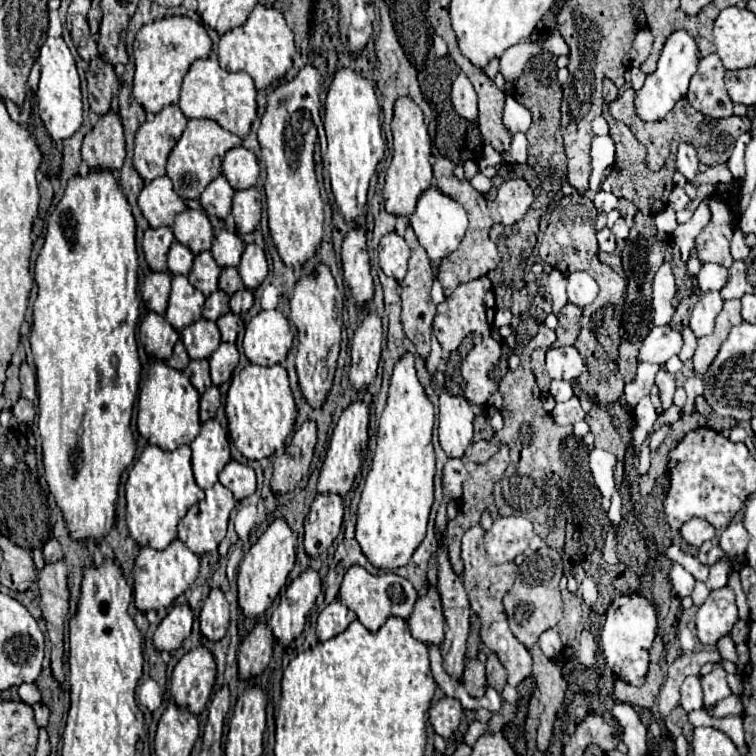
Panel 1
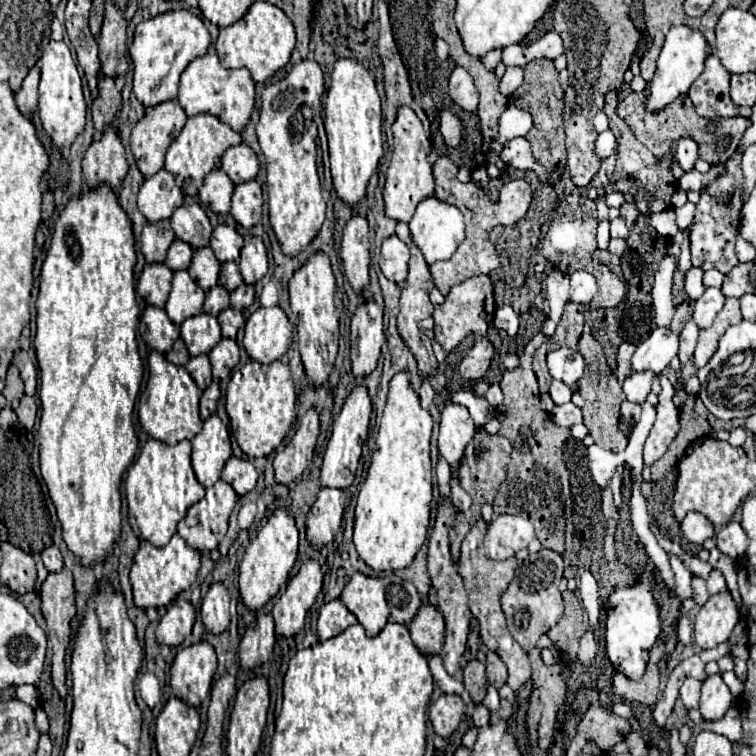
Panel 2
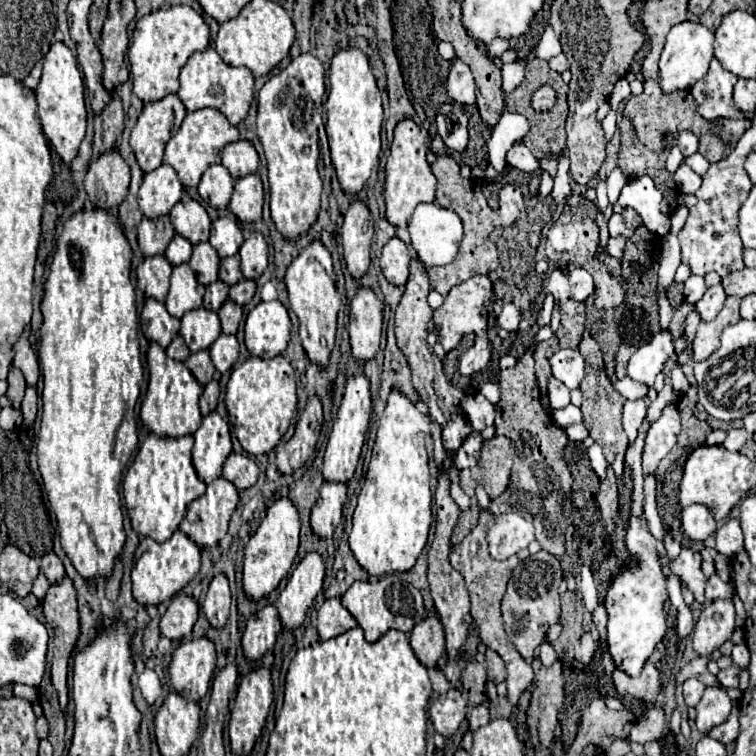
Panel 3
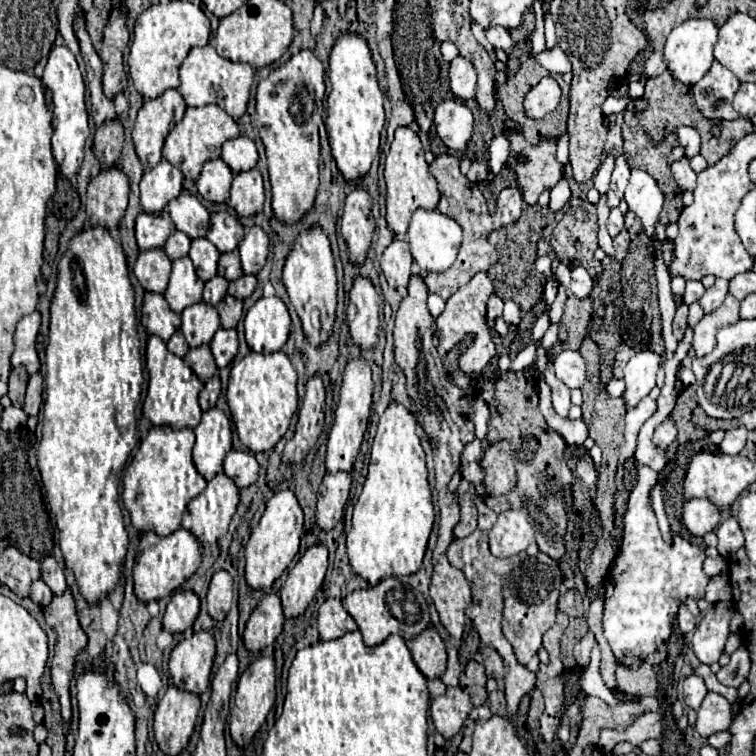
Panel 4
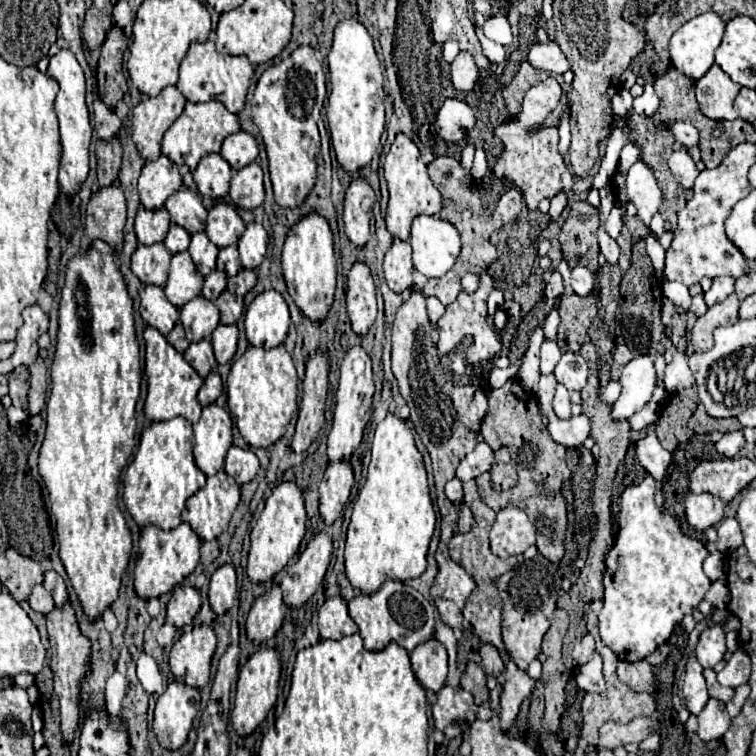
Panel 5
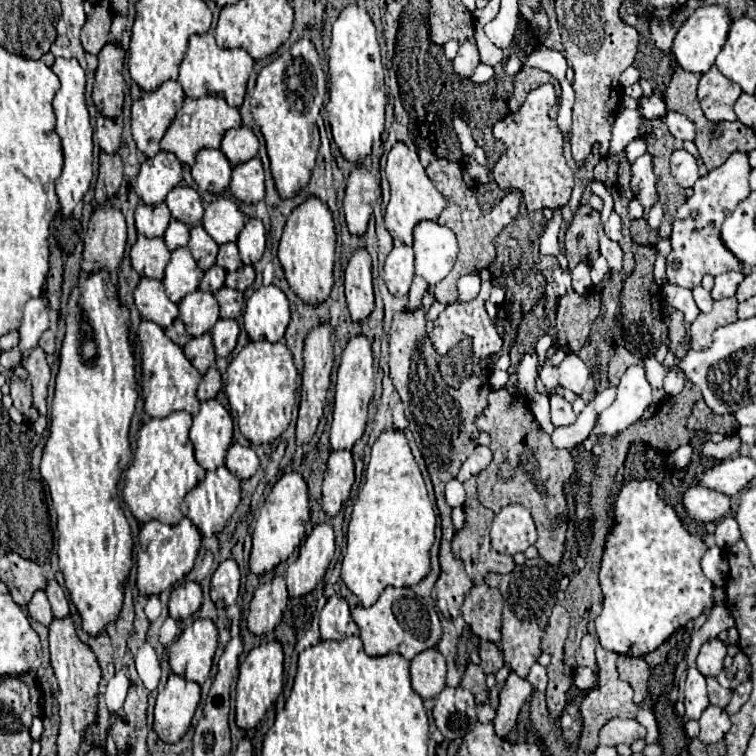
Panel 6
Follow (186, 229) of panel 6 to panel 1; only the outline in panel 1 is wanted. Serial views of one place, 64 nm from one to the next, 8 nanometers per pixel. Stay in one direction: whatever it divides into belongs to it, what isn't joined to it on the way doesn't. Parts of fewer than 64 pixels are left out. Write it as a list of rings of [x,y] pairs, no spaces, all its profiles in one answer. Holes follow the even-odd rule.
[[[174,242],[168,252],[168,270],[172,274],[188,274],[192,268],[192,260],[194,254],[190,252],[190,248],[180,242]]]

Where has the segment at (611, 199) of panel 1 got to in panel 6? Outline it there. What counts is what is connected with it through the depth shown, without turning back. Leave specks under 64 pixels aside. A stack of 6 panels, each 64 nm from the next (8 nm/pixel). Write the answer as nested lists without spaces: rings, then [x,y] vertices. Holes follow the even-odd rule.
[[[642,154],[632,164],[632,182],[630,182],[636,198],[644,206],[644,214],[648,214],[650,206],[656,200],[656,176],[652,172],[652,154]]]

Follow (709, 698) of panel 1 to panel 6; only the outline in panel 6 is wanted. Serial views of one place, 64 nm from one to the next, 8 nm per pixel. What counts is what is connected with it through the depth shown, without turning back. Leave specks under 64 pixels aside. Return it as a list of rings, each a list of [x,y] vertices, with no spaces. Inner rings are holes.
[[[708,706],[704,714],[700,716],[700,736],[698,738],[706,746],[716,744],[726,736],[728,728],[730,728],[730,720],[728,720],[726,710],[718,706]]]

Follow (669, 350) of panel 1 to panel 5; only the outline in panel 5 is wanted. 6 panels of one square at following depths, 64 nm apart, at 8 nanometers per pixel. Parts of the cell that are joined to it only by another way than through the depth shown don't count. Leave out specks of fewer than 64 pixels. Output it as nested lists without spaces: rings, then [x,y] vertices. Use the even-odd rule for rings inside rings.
[[[638,356],[628,362],[620,376],[622,394],[612,404],[610,416],[616,422],[630,420],[636,412],[644,408],[652,398],[652,390],[656,386],[656,370],[650,356]]]

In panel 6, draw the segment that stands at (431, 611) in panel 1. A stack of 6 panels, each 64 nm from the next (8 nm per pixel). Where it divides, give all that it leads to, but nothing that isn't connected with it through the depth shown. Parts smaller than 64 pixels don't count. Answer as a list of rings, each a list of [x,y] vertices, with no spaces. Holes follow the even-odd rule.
[[[430,648],[422,654],[418,654],[410,664],[410,680],[412,680],[414,692],[422,700],[436,698],[442,692],[442,688],[446,686],[444,656],[436,648]]]

